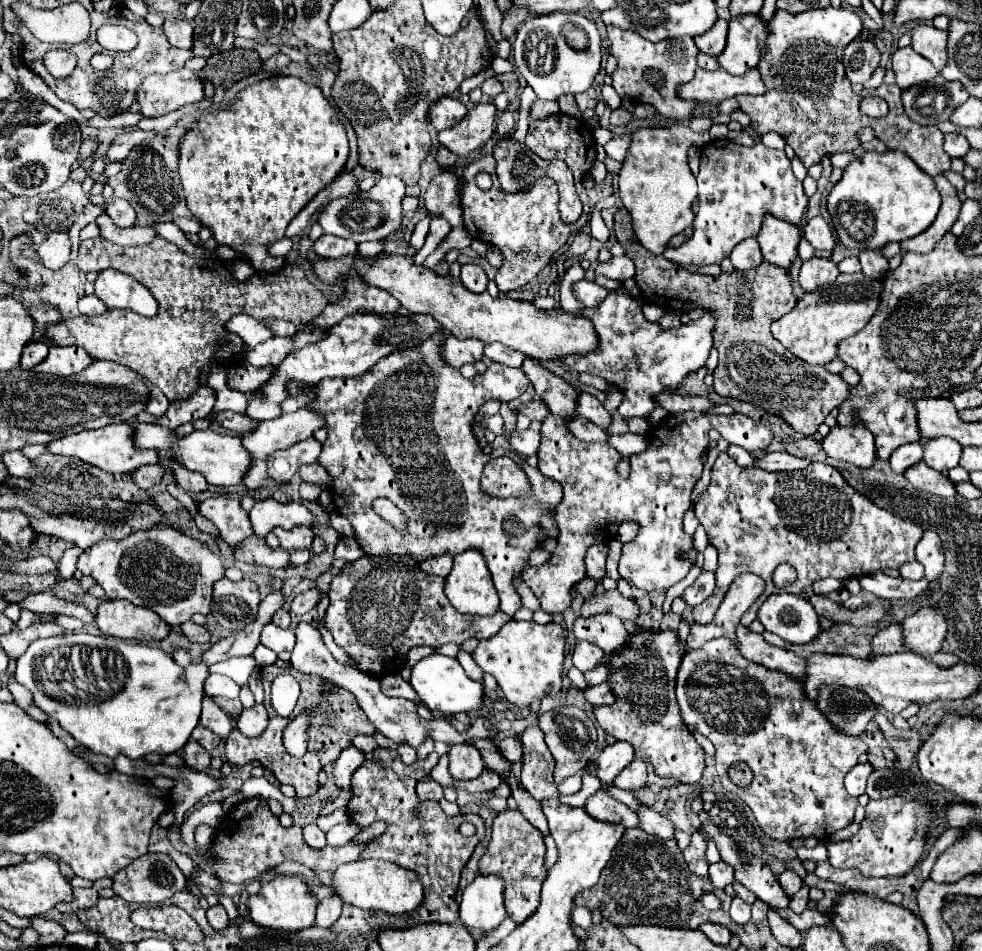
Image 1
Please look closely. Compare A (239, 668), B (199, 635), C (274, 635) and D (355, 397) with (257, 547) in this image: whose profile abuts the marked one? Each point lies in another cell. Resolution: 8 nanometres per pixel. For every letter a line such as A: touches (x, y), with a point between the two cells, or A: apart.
A: apart
B: apart
C: apart
D: apart

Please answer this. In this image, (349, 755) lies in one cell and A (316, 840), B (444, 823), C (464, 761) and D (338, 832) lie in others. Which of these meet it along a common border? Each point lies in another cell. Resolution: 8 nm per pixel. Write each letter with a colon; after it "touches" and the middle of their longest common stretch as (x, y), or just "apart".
A: apart
B: touches (353, 772)
C: apart
D: apart

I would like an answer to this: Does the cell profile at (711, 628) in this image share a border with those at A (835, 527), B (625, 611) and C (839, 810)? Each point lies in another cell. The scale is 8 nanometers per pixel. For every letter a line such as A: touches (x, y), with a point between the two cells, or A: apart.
A: touches (726, 593)
B: apart
C: touches (711, 640)

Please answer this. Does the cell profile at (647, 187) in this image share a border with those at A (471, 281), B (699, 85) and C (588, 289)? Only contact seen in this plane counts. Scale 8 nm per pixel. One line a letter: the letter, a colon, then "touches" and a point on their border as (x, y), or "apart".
A: apart
B: apart
C: apart

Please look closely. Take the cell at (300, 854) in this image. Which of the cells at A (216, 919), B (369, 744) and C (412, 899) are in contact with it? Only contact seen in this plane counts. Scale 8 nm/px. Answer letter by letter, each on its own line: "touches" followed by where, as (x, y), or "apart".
A: apart
B: apart
C: touches (344, 863)

